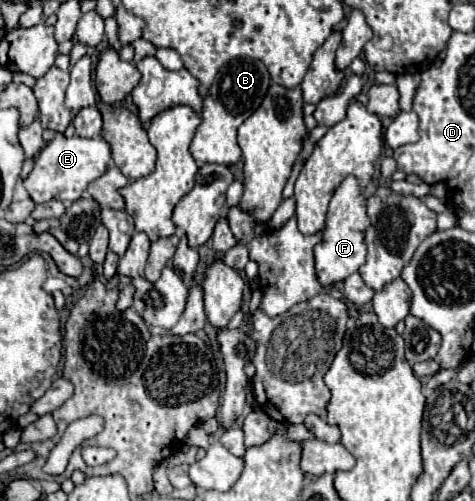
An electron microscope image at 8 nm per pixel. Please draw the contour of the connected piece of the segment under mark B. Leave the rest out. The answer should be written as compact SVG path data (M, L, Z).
M239 57L219 69L213 85L207 91L207 97L203 97L201 123L191 143L191 155L197 163L233 165L241 159L241 149L237 145L237 127L259 107L269 83L271 77L265 65L257 59Z

